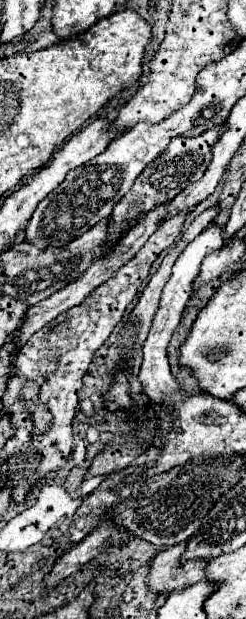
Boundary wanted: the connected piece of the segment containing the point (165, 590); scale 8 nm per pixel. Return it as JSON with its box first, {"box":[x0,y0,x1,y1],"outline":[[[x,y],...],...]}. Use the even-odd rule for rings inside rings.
{"box":[147,544,209,596],"outline":[[[185,544],[171,546],[159,552],[149,564],[147,588],[157,592],[159,596],[169,596],[179,588],[187,588],[187,584],[195,584],[205,578],[205,564],[209,560],[189,560],[185,564],[179,562]]]}

